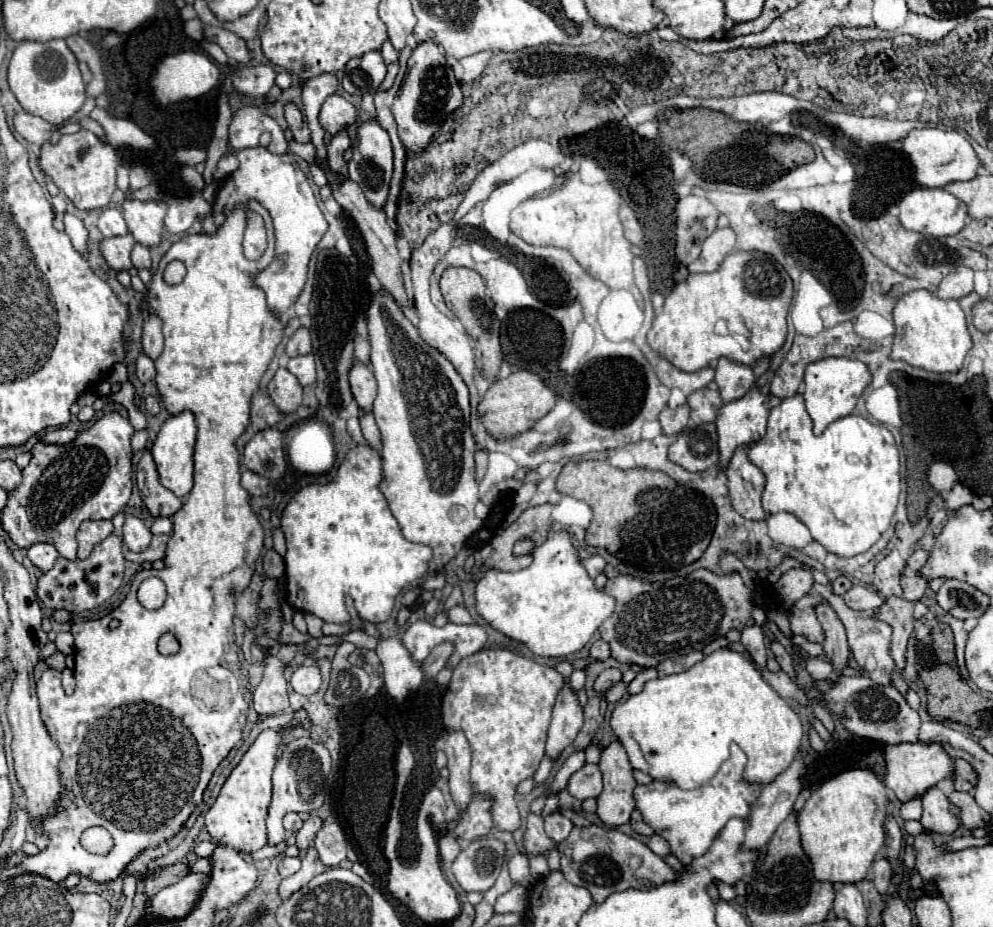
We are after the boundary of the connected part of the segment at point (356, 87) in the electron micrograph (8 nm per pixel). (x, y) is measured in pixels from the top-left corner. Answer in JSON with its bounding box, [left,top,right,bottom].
[342,51,386,95]

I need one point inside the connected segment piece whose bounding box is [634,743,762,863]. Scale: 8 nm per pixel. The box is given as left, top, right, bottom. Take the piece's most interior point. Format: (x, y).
(689, 820)

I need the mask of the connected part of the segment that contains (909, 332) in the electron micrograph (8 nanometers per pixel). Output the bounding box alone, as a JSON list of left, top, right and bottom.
[890,289,972,373]

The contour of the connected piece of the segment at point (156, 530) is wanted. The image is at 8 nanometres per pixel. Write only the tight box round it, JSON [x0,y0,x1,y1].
[152,517,173,534]

